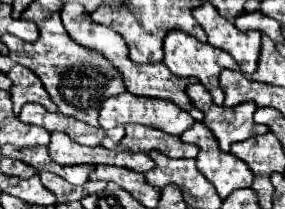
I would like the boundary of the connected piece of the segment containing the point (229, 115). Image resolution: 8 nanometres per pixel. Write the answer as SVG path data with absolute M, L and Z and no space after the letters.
M189 84L187 96L193 106L197 106L205 114L203 124L213 132L223 152L229 152L229 146L235 142L243 142L251 136L269 132L267 126L259 126L253 122L253 112L257 106L253 106L251 102L233 108L215 106L207 88L201 84Z

